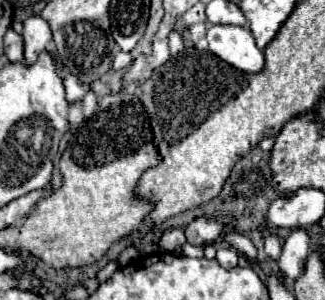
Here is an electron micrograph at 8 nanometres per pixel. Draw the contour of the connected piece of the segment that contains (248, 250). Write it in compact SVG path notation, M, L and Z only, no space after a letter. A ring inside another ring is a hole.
M227 232L227 234L223 234L223 240L225 240L229 246L233 246L235 250L241 250L243 254L247 254L251 260L257 258L257 248L253 246L253 242L251 242L247 236L235 234L235 232Z

